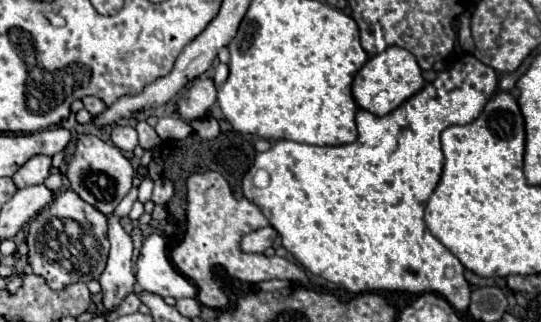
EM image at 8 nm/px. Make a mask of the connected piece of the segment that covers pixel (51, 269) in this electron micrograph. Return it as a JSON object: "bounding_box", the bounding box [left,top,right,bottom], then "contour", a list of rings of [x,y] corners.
{"bounding_box":[26,190,110,290],"contour":[[[72,190],[60,192],[54,196],[52,204],[48,204],[32,222],[26,236],[28,242],[28,264],[34,274],[46,278],[48,286],[54,290],[62,290],[76,282],[90,282],[100,278],[106,268],[110,242],[106,238],[108,222],[102,212],[90,208],[80,196],[74,196]]]}

